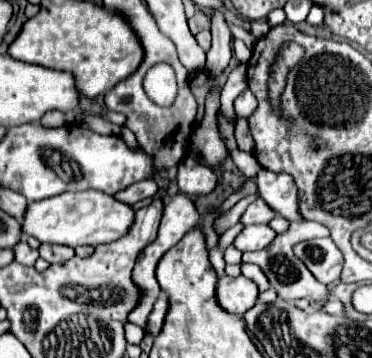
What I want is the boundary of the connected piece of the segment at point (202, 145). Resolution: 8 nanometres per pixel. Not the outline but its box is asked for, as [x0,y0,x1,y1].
[192,90,226,166]

